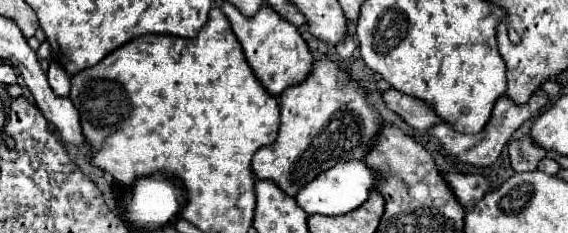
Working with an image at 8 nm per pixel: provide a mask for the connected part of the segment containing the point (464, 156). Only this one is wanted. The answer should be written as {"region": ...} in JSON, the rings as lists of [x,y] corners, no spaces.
{"region":[[[537,91],[537,93],[529,99],[527,105],[515,105],[515,103],[511,103],[505,95],[501,95],[501,97],[497,99],[495,107],[493,107],[491,119],[487,121],[487,125],[485,125],[479,133],[459,133],[459,131],[453,129],[453,125],[447,125],[447,123],[435,125],[435,127],[431,129],[431,133],[441,141],[441,145],[445,147],[445,151],[447,151],[451,157],[455,157],[455,159],[459,159],[459,161],[463,161],[463,163],[469,163],[469,165],[473,165],[473,167],[483,167],[483,169],[487,169],[487,167],[491,167],[491,165],[497,161],[497,157],[501,155],[503,147],[505,147],[507,141],[511,139],[513,131],[517,131],[527,119],[531,119],[533,115],[537,115],[537,113],[541,111],[541,107],[545,107],[545,105],[547,105],[547,97],[545,97],[543,91]]]}

